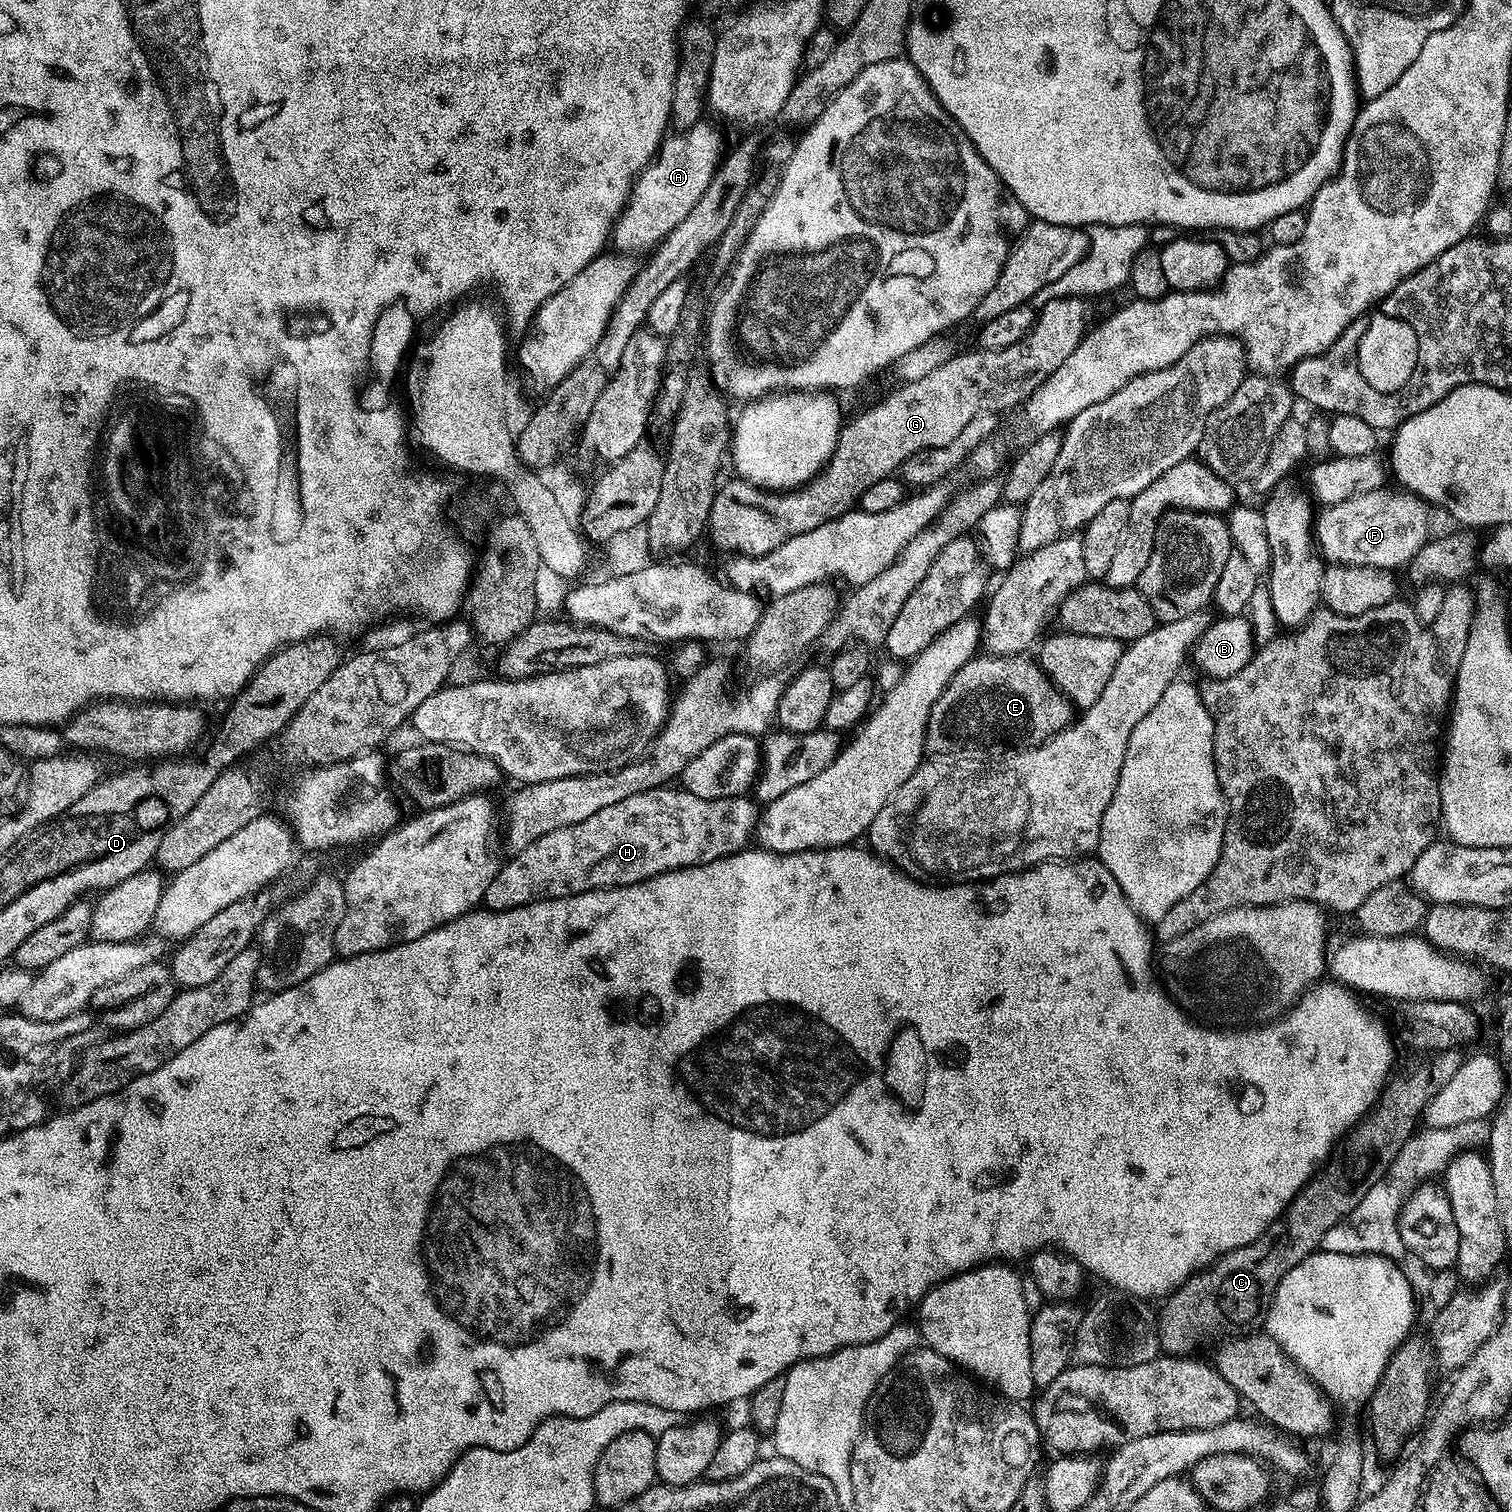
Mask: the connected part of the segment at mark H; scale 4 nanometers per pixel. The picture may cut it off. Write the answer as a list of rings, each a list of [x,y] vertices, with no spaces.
[[[676,786],[634,794],[614,806],[606,806],[606,810],[598,810],[598,814],[586,818],[586,822],[574,822],[574,826],[562,826],[562,830],[550,830],[550,834],[542,834],[542,838],[530,842],[530,846],[508,858],[512,860],[505,859],[490,886],[486,886],[483,907],[489,912],[505,912],[539,900],[566,898],[599,888],[637,884],[663,872],[673,872],[679,868],[697,868],[706,862],[733,856],[747,845],[744,844],[747,840],[753,839],[756,831],[758,808],[749,800],[745,795],[709,800],[694,798],[694,794]]]

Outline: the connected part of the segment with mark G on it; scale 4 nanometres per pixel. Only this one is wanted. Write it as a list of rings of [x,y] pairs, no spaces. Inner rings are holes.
[[[1066,297],[1064,299],[1046,301],[1044,304],[1039,305],[1036,324],[1032,327],[1032,331],[1026,334],[1026,338],[1022,338],[1022,342],[1014,342],[1014,346],[1006,346],[1006,350],[998,350],[997,352],[975,350],[976,352],[964,352],[961,356],[949,355],[947,359],[945,359],[944,364],[938,366],[938,370],[933,370],[931,374],[926,374],[926,378],[918,378],[918,382],[910,382],[909,384],[901,384],[893,387],[893,392],[890,393],[885,400],[878,401],[873,408],[866,409],[861,416],[854,417],[849,424],[847,421],[847,423],[841,427],[840,437],[836,439],[836,448],[833,450],[832,456],[828,459],[828,463],[825,464],[824,469],[822,469],[814,479],[807,480],[801,488],[777,494],[763,488],[756,488],[753,484],[747,484],[745,480],[739,478],[732,478],[732,481],[730,481],[729,484],[723,485],[723,483],[721,483],[719,487],[715,489],[715,496],[712,505],[709,508],[706,523],[706,536],[709,536],[709,538],[712,539],[714,547],[721,548],[722,551],[728,552],[727,554],[735,554],[738,556],[765,556],[770,550],[782,546],[782,542],[786,542],[790,538],[798,538],[798,534],[806,534],[806,530],[815,530],[817,526],[822,526],[834,518],[845,516],[845,514],[853,511],[853,509],[859,505],[860,495],[864,491],[869,490],[870,486],[874,485],[876,482],[891,477],[893,473],[902,466],[902,462],[906,462],[906,458],[910,458],[910,454],[918,454],[919,452],[925,452],[931,448],[946,446],[946,442],[950,442],[951,439],[955,438],[956,435],[973,420],[973,418],[978,418],[982,414],[990,414],[991,412],[1003,414],[1007,408],[1012,408],[1015,404],[1016,407],[1023,405],[1024,401],[1027,400],[1028,395],[1038,386],[1042,386],[1042,382],[1046,382],[1046,378],[1050,378],[1050,374],[1054,374],[1054,370],[1058,370],[1058,366],[1062,366],[1062,362],[1066,362],[1066,358],[1070,358],[1070,354],[1074,354],[1074,350],[1080,345],[1081,340],[1084,339],[1086,329],[1089,327],[1088,308],[1084,304],[1087,303],[1078,297]]]

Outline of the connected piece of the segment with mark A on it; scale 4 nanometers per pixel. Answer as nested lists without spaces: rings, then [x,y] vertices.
[[[708,123],[695,124],[688,132],[665,135],[660,141],[660,148],[640,171],[628,195],[628,203],[612,228],[610,244],[616,247],[613,249],[617,253],[644,254],[655,248],[686,214],[690,214],[690,210],[694,210],[694,202],[706,194],[706,186],[710,186],[710,178],[714,178],[726,152],[719,130]]]

